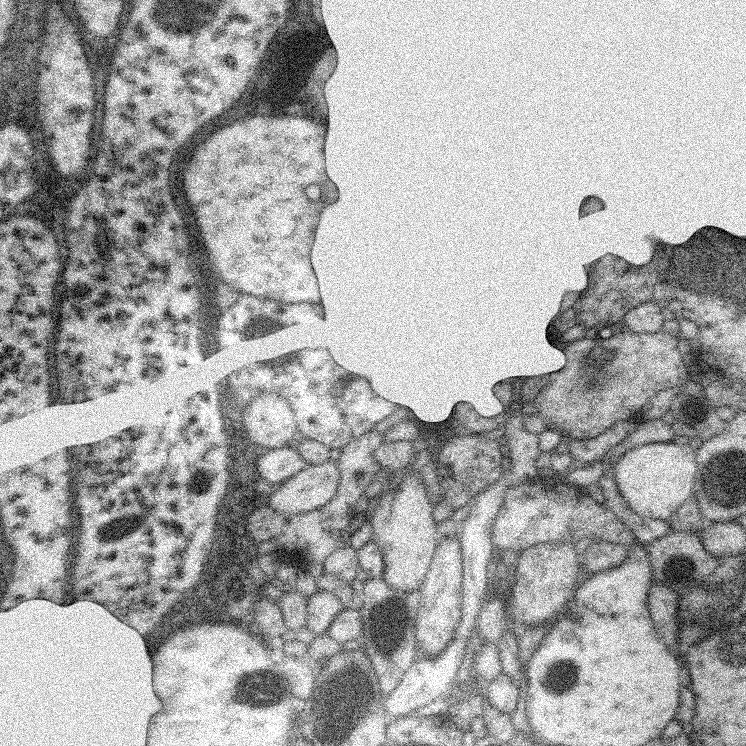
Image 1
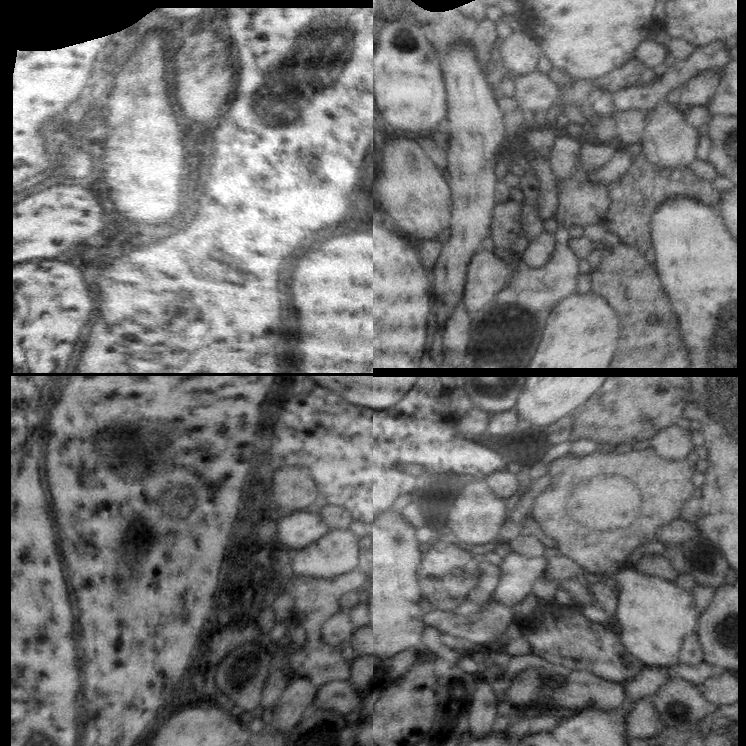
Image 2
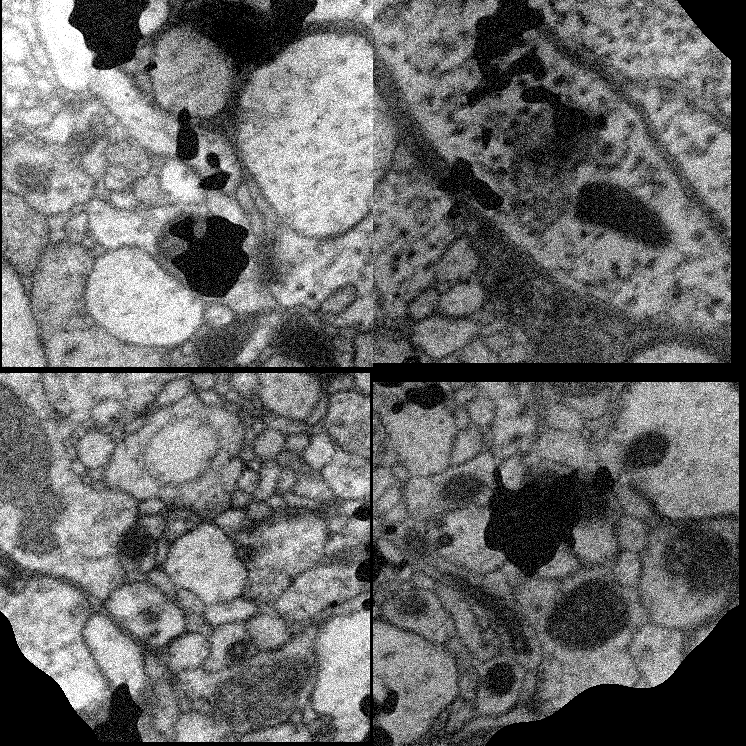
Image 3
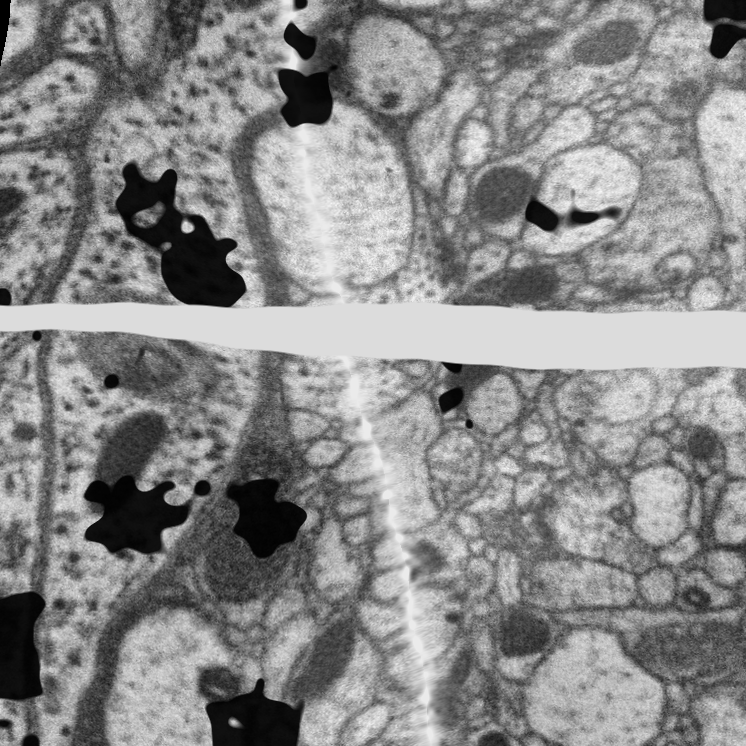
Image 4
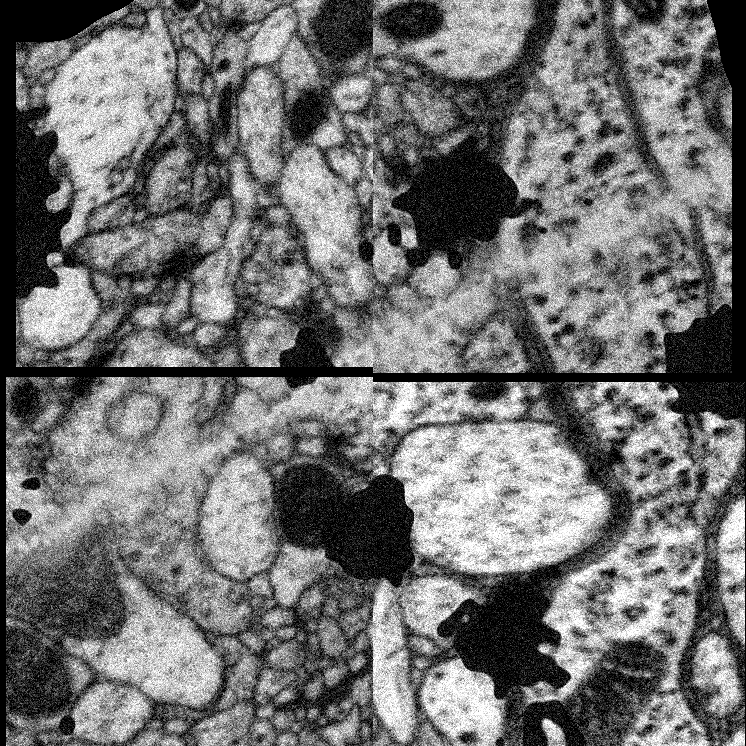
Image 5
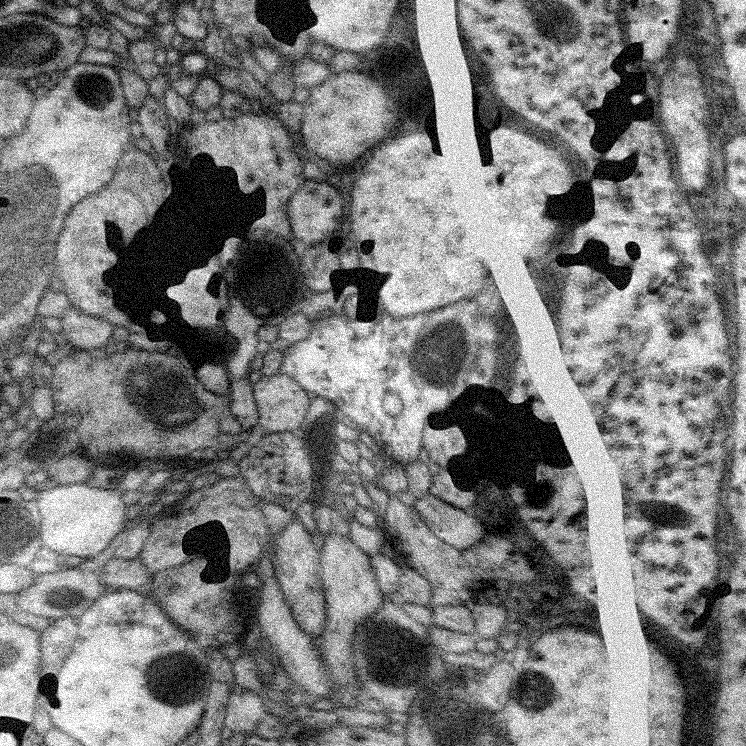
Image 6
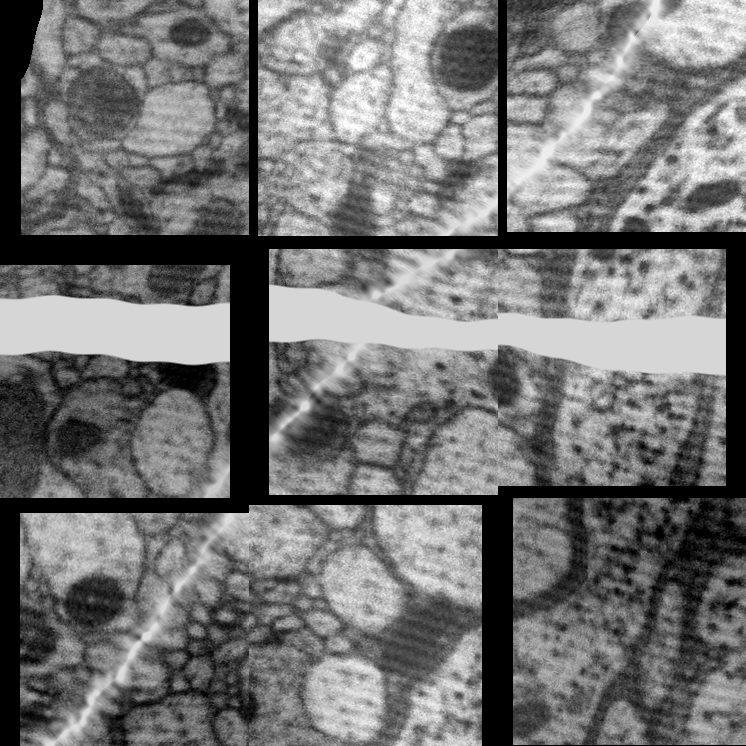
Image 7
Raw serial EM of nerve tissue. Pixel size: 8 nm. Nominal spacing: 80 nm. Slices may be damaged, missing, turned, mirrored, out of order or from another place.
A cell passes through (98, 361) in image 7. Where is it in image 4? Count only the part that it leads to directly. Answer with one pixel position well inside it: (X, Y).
(705, 293)

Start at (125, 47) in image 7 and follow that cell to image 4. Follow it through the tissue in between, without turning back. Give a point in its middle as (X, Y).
(726, 568)

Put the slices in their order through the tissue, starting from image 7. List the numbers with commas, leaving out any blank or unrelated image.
7, 6, 1, 5, 2, 3, 4

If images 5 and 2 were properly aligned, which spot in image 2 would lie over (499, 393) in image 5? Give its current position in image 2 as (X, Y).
(318, 410)

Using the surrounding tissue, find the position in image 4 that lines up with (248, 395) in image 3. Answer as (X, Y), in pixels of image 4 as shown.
(527, 389)

